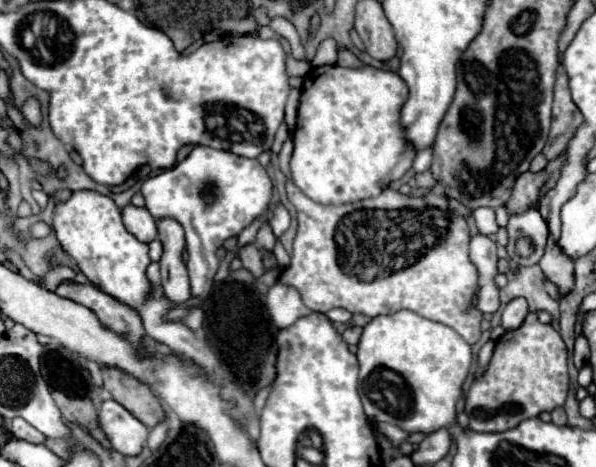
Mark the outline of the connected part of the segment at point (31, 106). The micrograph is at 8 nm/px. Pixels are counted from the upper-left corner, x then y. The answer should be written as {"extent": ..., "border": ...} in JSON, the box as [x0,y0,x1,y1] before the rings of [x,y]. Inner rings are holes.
{"extent":[23,98,41,124],"border":[[[35,98],[27,100],[27,102],[23,104],[23,114],[25,114],[25,118],[27,118],[31,124],[39,124],[39,122],[41,122],[41,108],[39,108],[39,102],[37,102]]]}

